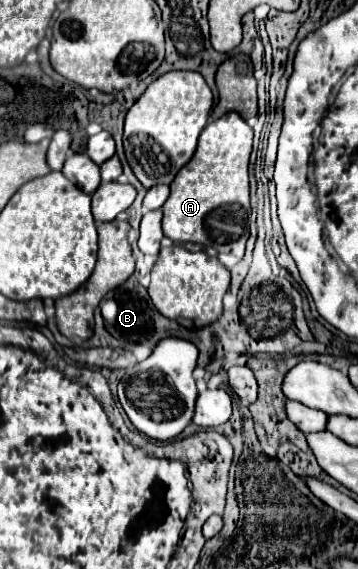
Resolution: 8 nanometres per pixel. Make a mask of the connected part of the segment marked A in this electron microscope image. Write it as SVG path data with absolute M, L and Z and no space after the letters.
M235 111L227 113L225 117L219 117L217 121L209 123L201 135L199 145L193 155L193 159L177 173L177 177L171 183L171 195L165 201L163 207L163 233L177 241L177 243L201 243L205 247L215 247L217 251L233 253L235 257L245 255L245 243L249 237L249 215L251 215L251 203L249 203L249 155L253 145L253 129L237 115Z

